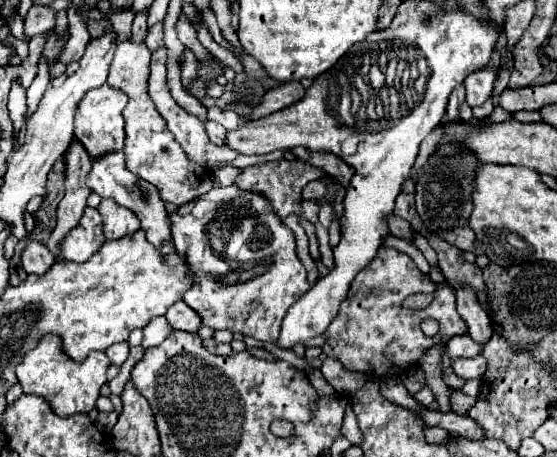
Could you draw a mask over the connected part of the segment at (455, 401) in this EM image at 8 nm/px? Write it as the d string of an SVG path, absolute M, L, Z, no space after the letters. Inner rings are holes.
M452 389L452 401L450 401L450 403L452 403L452 411L454 411L454 413L468 413L468 411L474 407L476 399L464 395L462 391L454 391L454 389Z

